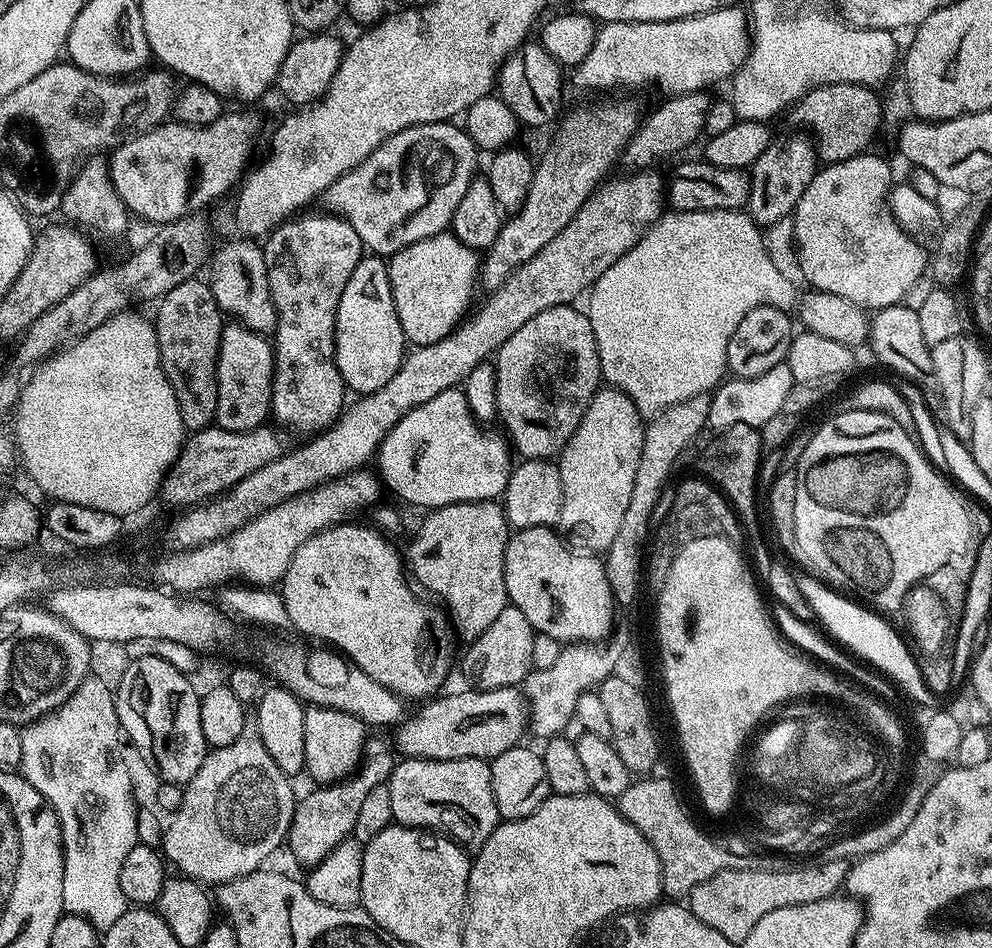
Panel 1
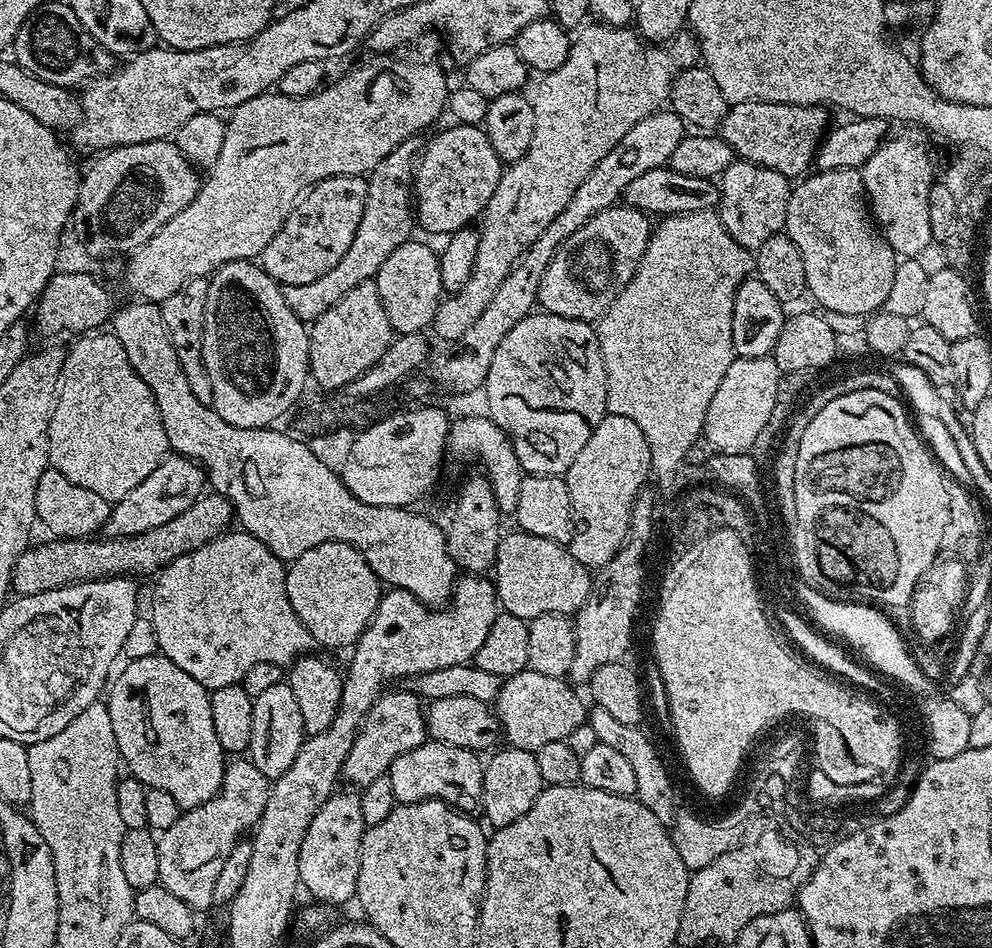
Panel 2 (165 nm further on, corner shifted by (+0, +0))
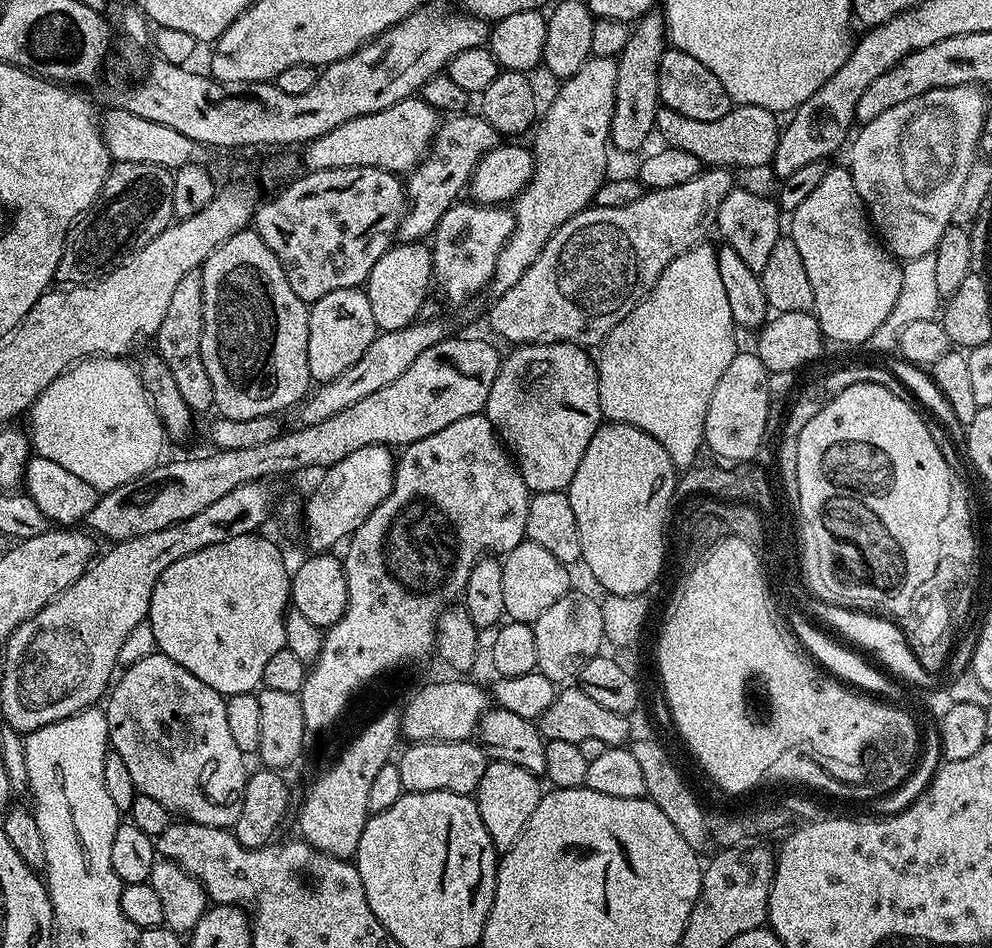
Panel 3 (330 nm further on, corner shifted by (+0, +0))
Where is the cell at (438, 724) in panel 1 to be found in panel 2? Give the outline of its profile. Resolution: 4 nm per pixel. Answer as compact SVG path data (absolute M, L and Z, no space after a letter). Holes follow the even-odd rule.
M530 667L522 669L518 674L507 677L503 681L500 693L496 695L494 701L494 711L496 717L500 719L500 730L503 739L513 748L521 748L527 752L535 753L539 748L550 742L567 740L570 734L574 734L574 730L578 730L578 726L586 723L586 707L584 708L579 694L571 686L573 687L567 679L551 676L550 674L538 674L538 670Z

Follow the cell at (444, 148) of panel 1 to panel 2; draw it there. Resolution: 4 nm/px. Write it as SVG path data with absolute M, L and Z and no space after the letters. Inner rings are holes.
M453 123L451 127L442 129L429 144L423 145L416 165L414 216L419 227L421 224L428 232L451 234L460 228L469 227L483 213L494 190L498 190L498 182L501 181L501 174L504 171L504 163L498 158L498 154L494 154L494 146L490 146L483 127L458 123Z

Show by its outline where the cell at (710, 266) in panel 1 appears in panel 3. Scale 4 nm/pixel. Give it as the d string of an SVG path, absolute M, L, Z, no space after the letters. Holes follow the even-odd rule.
M701 242L674 258L674 262L662 270L648 296L610 330L598 348L600 356L596 373L601 413L611 423L629 424L662 442L666 454L670 454L670 462L674 462L678 470L693 467L694 454L704 443L706 410L710 410L714 386L718 386L722 373L738 351L738 329L732 320L730 301L726 299L726 289L718 274L716 251L713 245Z

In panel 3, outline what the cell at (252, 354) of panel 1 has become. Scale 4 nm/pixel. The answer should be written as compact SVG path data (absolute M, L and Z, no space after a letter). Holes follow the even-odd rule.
M245 230L226 238L222 246L215 248L204 260L200 268L202 274L202 302L204 303L204 325L202 326L202 366L206 366L206 374L210 374L210 386L214 386L215 411L220 416L231 420L238 418L258 418L259 416L275 416L283 413L283 408L299 405L307 397L313 383L308 365L308 309L309 305L294 290L290 290L290 282L286 282L286 274L278 262L276 255L262 242L255 230Z

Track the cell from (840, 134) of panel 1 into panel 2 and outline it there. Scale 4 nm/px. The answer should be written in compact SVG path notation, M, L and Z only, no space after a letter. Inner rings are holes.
M747 100L729 107L718 135L736 151L739 159L773 168L778 170L778 174L789 178L800 178L809 171L808 167L813 167L817 149L829 131L828 112L827 107L819 104L779 104Z

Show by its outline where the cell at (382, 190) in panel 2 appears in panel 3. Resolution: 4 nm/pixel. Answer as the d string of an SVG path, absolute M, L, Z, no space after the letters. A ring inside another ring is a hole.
M452 114L448 120L436 129L436 139L433 140L430 154L421 160L418 167L412 169L406 176L406 200L410 207L405 211L400 223L399 239L404 242L420 242L435 233L438 222L446 210L461 199L460 191L467 189L472 178L472 171L478 162L488 152L501 143L499 132L486 122L479 114Z

